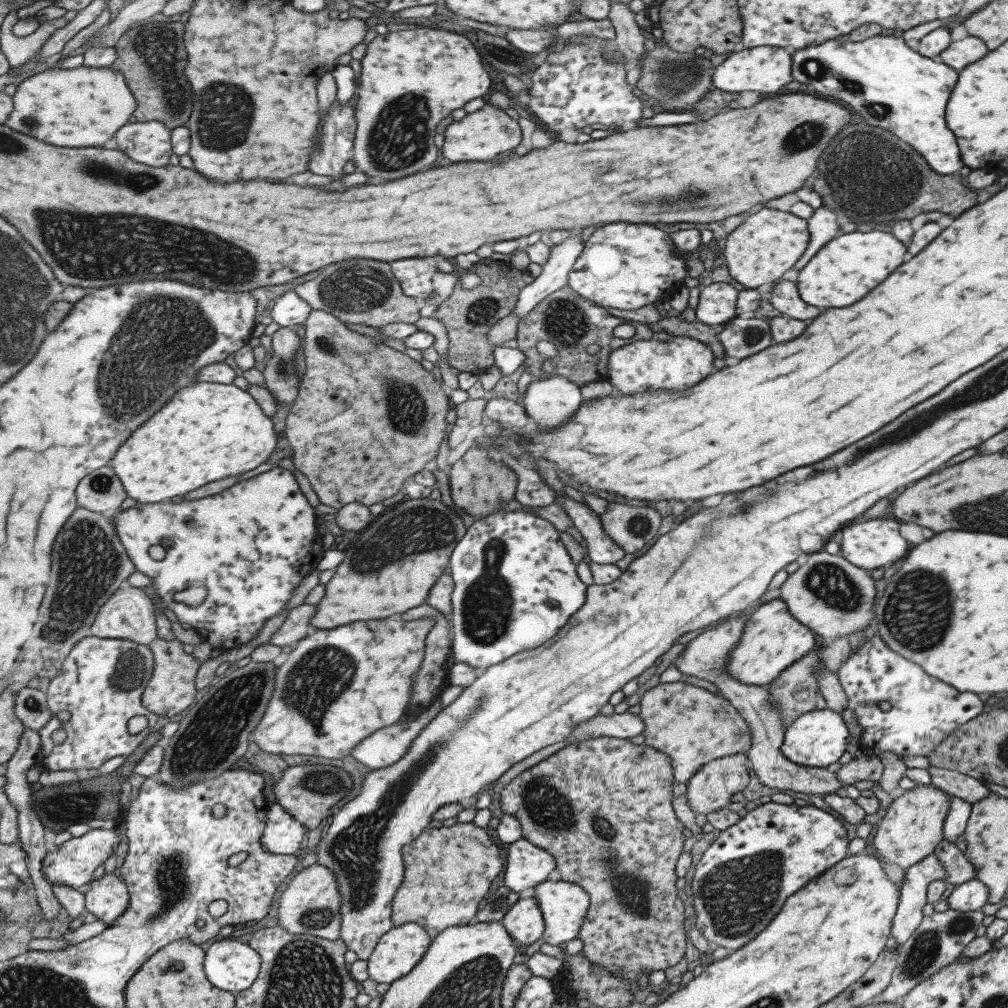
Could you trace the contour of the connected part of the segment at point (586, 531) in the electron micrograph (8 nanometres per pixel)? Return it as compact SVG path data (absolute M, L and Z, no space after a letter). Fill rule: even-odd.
M559 496L556 503L559 502L563 504L563 511L571 519L572 526L584 538L592 562L614 564L623 558L624 551L603 532L597 513L567 496Z

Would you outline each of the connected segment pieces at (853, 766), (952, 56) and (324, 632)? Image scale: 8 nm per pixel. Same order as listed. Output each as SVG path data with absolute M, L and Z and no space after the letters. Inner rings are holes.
M864 753L852 758L848 763L841 765L835 774L842 786L851 785L860 780L878 781L881 765L877 756Z
M967 36L957 41L951 41L945 50L934 56L934 61L941 61L943 64L959 70L965 68L967 64L983 58L987 54L987 47L983 41L978 38Z
M389 616L385 620L368 620L344 624L332 629L315 629L293 644L287 659L276 666L273 692L261 720L250 732L251 742L269 754L343 758L361 740L375 730L393 724L405 710L411 694L411 680L423 660L423 644L431 619L410 621Z

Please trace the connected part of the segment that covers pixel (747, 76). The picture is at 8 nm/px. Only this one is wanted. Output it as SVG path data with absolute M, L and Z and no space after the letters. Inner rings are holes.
M756 46L740 48L727 56L712 72L711 82L714 89L723 92L759 92L767 94L777 93L781 86L789 84L791 76L791 56L781 47Z

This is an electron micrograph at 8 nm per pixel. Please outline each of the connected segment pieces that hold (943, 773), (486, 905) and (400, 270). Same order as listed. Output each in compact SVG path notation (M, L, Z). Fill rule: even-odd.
M931 765L926 769L929 773L929 784L940 787L944 793L951 794L969 803L977 802L989 791L983 782L976 777Z
M503 885L493 887L489 895L483 897L483 904L474 914L473 922L500 921L519 898L523 898L523 896L519 896L518 892L513 892Z
M432 257L395 260L390 269L404 295L425 300L431 294L431 276L437 270Z

